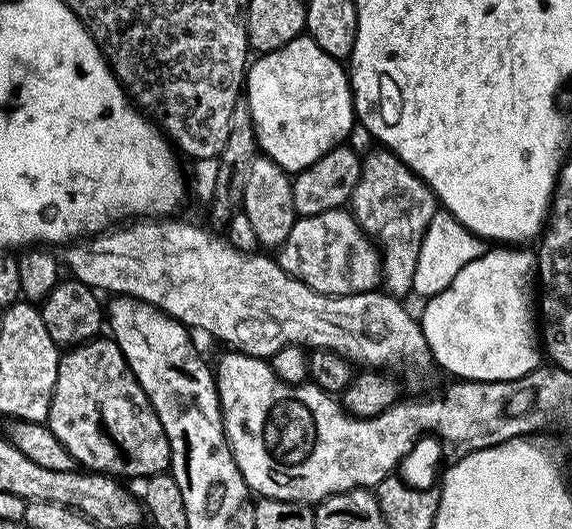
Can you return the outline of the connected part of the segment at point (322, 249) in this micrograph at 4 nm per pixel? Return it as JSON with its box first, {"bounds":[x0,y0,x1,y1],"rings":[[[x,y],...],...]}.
{"bounds":[276,209,382,294],"rings":[[[349,209],[320,212],[316,216],[299,217],[288,240],[276,251],[276,264],[317,294],[363,294],[375,289],[382,277],[380,250],[358,227]]]}

